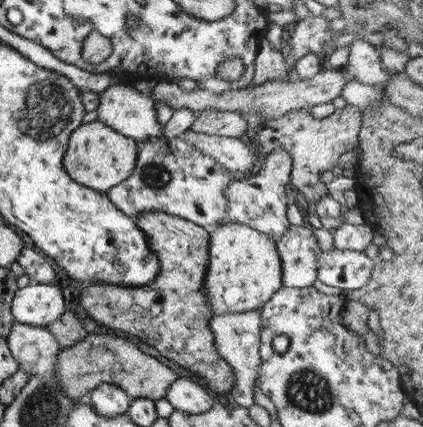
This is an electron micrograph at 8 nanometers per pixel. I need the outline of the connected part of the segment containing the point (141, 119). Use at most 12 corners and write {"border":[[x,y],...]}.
{"border":[[131,83],[99,93],[97,120],[139,146],[163,133]]}

